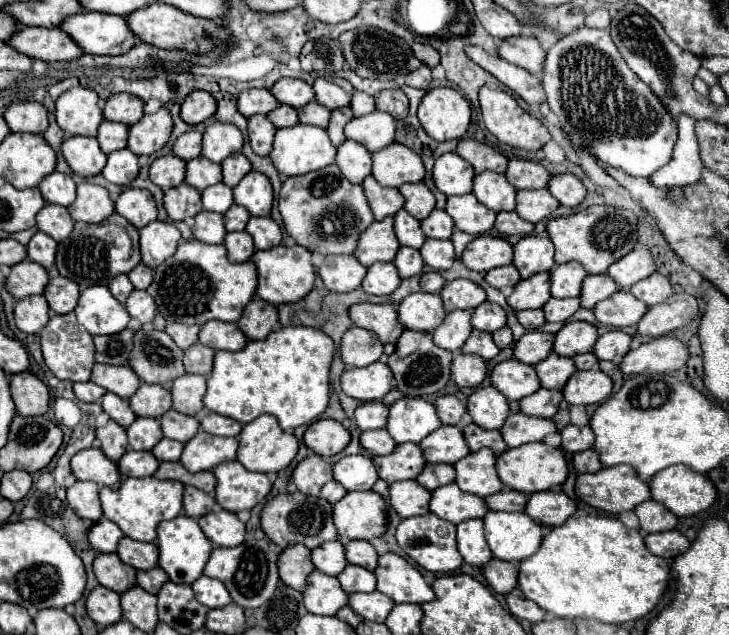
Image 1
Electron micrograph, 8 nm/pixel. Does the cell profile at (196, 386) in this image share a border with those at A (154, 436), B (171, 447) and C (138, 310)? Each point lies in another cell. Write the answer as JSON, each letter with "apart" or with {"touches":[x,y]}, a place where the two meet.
{"A":"apart","B":"apart","C":"apart"}

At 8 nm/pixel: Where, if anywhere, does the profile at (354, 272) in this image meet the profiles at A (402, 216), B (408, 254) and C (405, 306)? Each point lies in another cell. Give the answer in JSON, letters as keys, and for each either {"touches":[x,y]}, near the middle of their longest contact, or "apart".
{"A":"apart","B":"apart","C":"apart"}

